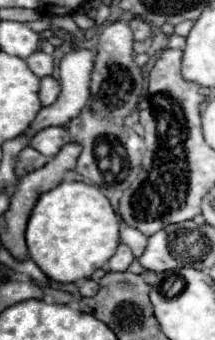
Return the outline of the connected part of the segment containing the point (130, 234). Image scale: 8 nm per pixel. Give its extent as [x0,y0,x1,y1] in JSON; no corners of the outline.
[121,228,147,258]

